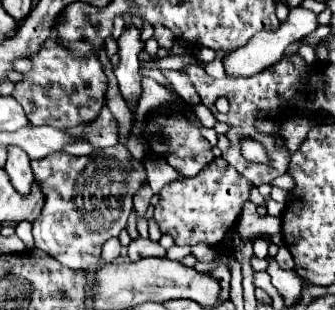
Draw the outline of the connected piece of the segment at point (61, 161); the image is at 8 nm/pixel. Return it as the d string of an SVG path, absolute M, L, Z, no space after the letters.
M113 145L97 149L93 157L73 157L59 151L57 155L31 161L31 167L37 183L41 183L41 191L45 191L45 207L33 221L35 247L69 269L93 271L101 263L103 243L119 237L133 209L133 197L147 183L143 161L133 159L125 145Z

